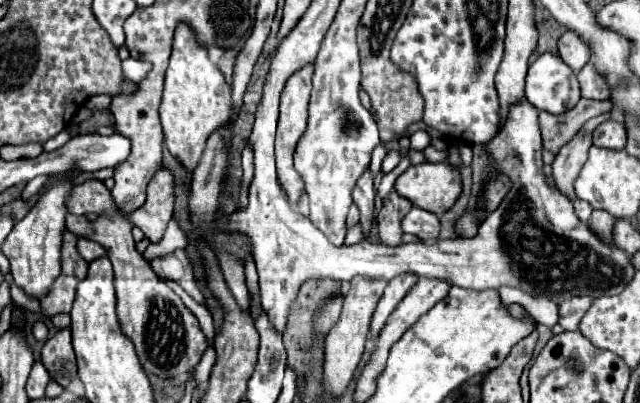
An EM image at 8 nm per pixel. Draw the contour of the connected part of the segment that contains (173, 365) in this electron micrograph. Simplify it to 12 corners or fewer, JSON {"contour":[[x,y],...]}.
{"contour":[[68,215],[114,265],[116,313],[146,373],[186,375],[208,347],[138,253],[132,223]]}

